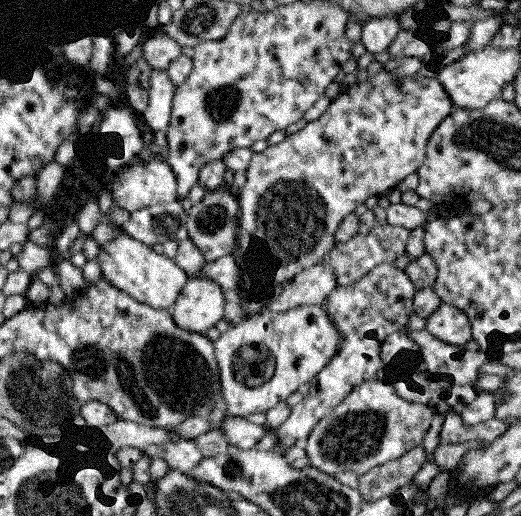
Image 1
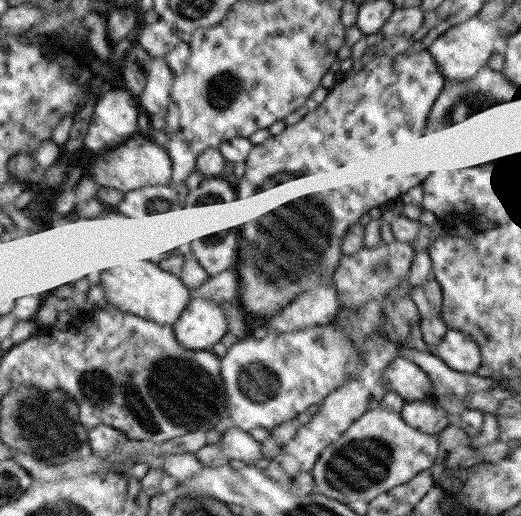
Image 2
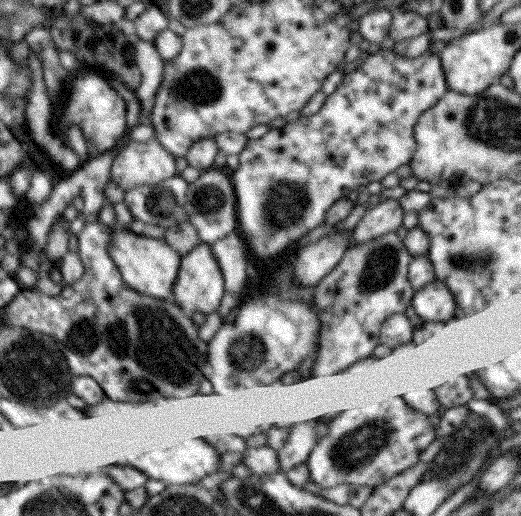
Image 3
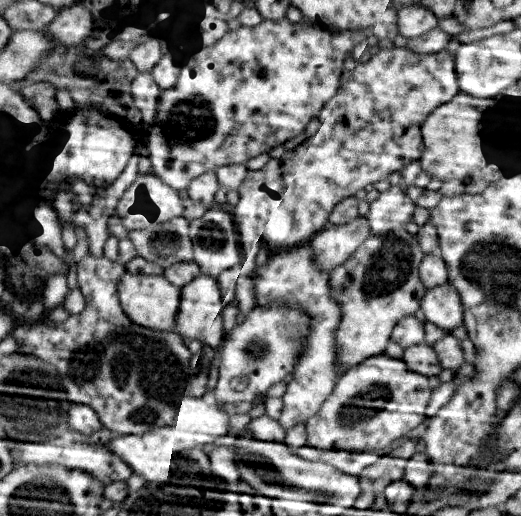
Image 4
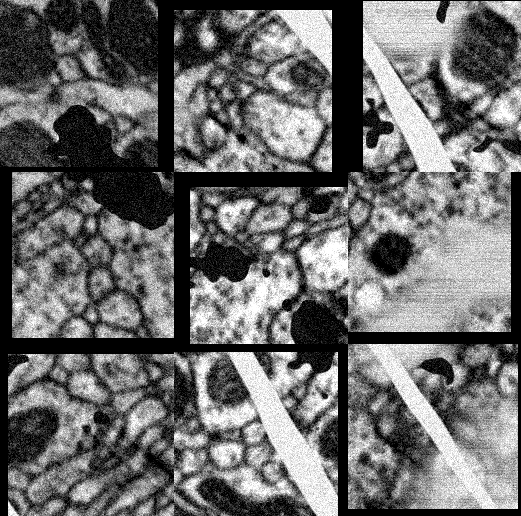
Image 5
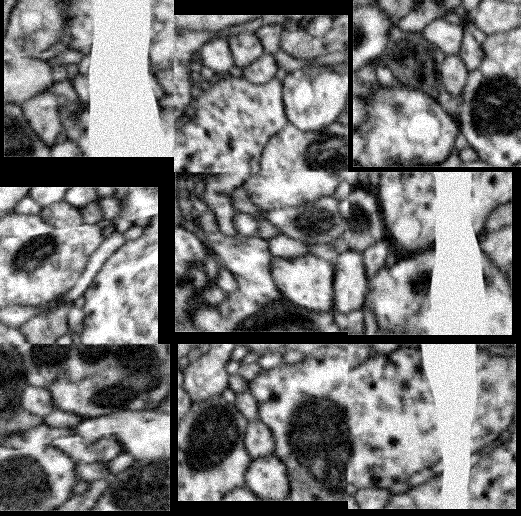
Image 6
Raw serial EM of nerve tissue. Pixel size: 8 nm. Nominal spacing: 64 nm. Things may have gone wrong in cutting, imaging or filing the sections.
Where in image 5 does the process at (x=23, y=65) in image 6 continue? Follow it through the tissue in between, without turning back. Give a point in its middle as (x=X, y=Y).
(x=133, y=102)

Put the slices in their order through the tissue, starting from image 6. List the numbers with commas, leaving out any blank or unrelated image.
6, 4, 3, 5, 1, 2

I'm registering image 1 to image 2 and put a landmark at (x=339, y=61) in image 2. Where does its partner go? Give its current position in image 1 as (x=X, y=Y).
(x=342, y=73)

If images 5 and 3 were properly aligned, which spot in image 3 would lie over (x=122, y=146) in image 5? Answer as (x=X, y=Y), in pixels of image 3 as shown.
(x=158, y=508)

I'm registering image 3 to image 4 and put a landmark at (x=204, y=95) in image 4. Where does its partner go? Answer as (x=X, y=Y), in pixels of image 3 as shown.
(x=206, y=67)

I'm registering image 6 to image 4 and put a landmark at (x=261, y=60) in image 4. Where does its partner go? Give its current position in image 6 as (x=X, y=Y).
(x=401, y=386)

